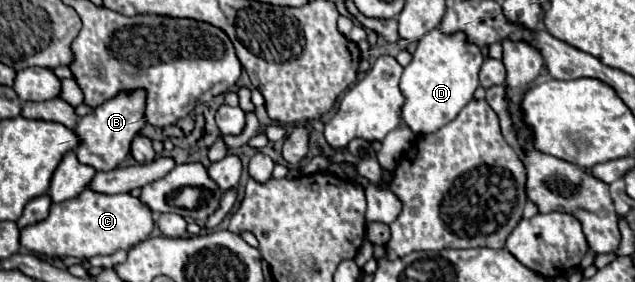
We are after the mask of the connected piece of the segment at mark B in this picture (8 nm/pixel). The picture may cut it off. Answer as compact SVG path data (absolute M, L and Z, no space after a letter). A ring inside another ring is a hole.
M137 90L129 94L119 94L113 100L97 106L91 114L83 116L75 126L75 134L79 138L79 146L75 148L77 160L81 164L95 168L97 172L115 170L129 154L133 136L145 126L143 110L145 110L145 92Z

